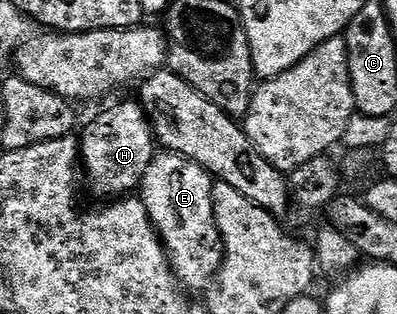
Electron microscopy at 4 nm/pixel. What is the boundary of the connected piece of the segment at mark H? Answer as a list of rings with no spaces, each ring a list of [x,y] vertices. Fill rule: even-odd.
[[[138,102],[119,103],[108,111],[103,111],[81,134],[81,167],[85,172],[85,183],[91,186],[95,195],[115,195],[111,197],[127,197],[131,191],[142,184],[149,165],[155,160],[157,154],[157,140],[154,131],[151,130],[151,121],[147,112]]]

